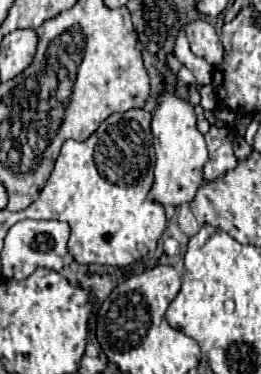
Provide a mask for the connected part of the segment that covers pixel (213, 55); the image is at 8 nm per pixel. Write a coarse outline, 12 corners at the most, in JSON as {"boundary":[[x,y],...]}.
{"boundary":[[206,20],[186,26],[196,56],[208,64],[222,62],[222,42]]}

